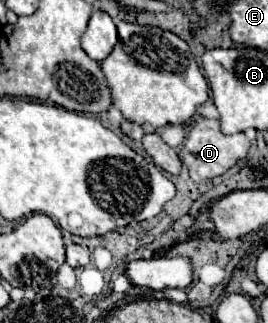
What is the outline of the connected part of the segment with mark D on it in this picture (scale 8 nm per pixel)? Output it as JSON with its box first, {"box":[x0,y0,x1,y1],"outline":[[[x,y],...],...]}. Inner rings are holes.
{"box":[181,119,249,183],"outline":[[[199,119],[193,129],[187,135],[187,141],[181,147],[181,159],[189,169],[189,175],[193,181],[197,183],[205,183],[213,177],[223,175],[225,171],[229,171],[237,161],[241,161],[247,151],[249,151],[249,139],[245,137],[245,133],[235,133],[235,135],[223,135],[219,131],[219,121],[217,119]]]}

